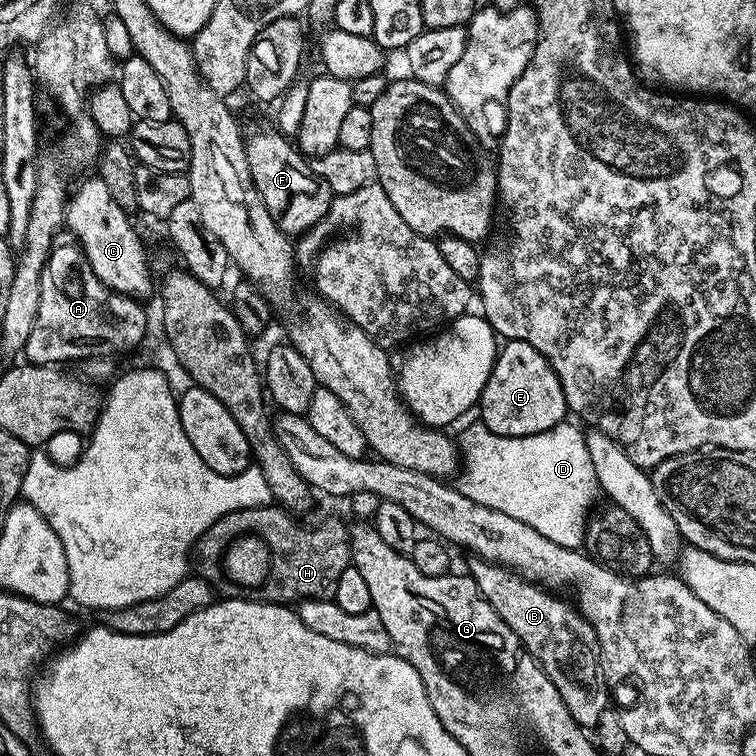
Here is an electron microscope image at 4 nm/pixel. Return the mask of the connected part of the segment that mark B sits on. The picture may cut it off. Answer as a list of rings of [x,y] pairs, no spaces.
[[[473,559],[470,575],[478,590],[494,606],[494,610],[514,630],[520,644],[531,652],[542,671],[554,682],[566,710],[585,730],[595,729],[602,710],[610,707],[610,689],[602,671],[600,647],[596,645],[596,635],[585,616],[571,603],[559,600],[555,591],[549,590],[520,576],[502,564],[492,564],[488,560]]]

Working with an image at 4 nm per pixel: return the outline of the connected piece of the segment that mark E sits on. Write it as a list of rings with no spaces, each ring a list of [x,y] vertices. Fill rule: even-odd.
[[[504,340],[499,345],[496,361],[486,376],[486,386],[480,395],[479,419],[494,434],[525,436],[550,430],[550,426],[565,423],[569,415],[568,403],[558,382],[558,374],[550,362],[530,342]]]

